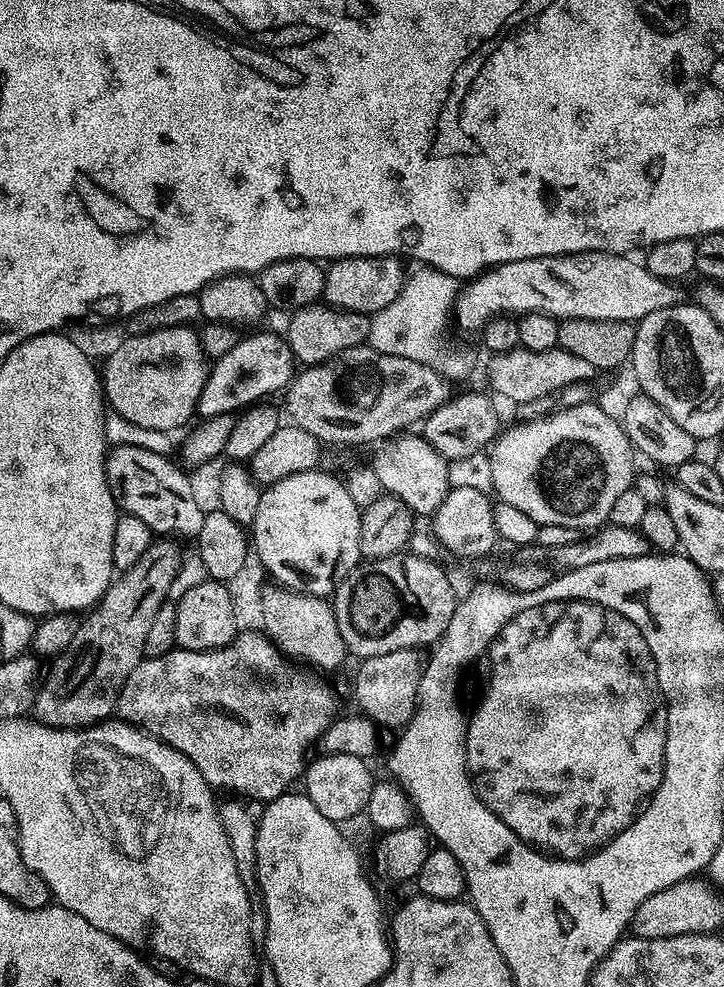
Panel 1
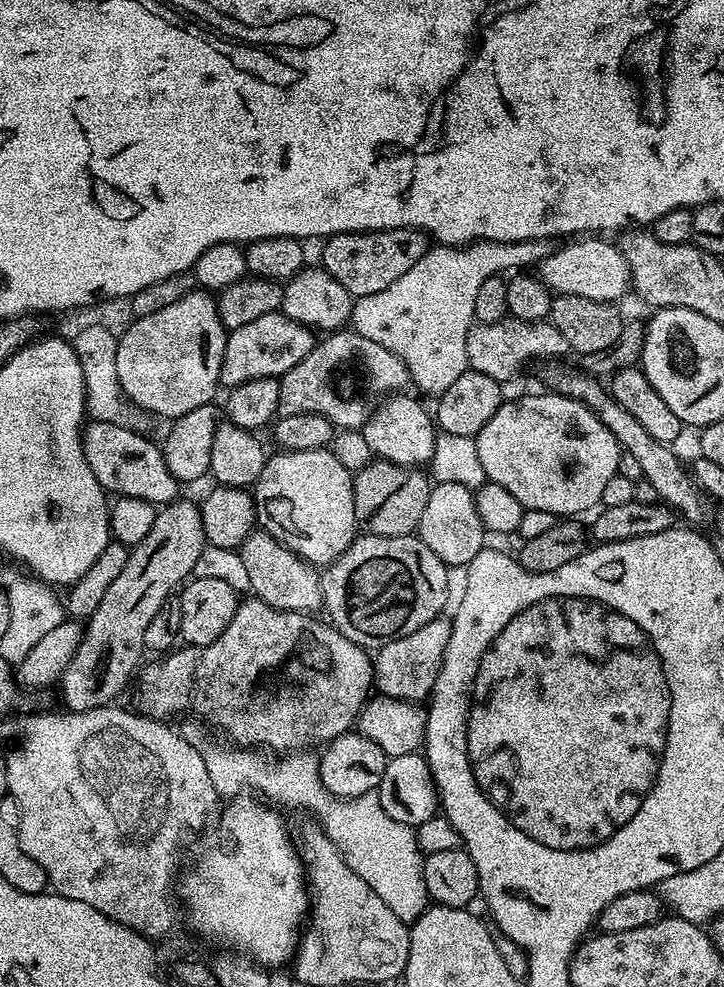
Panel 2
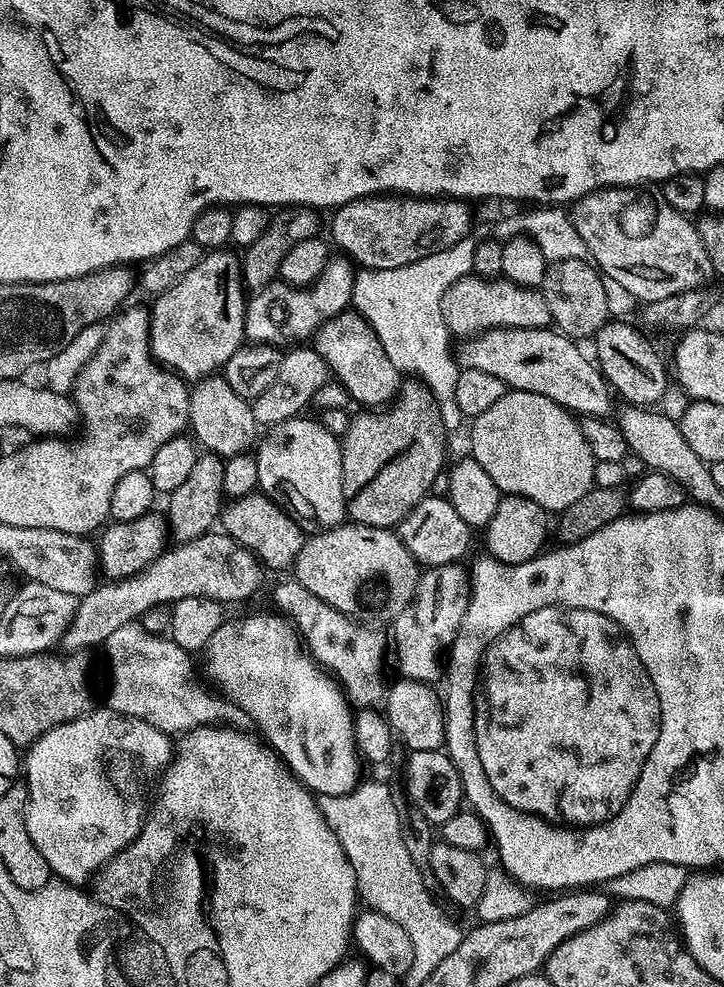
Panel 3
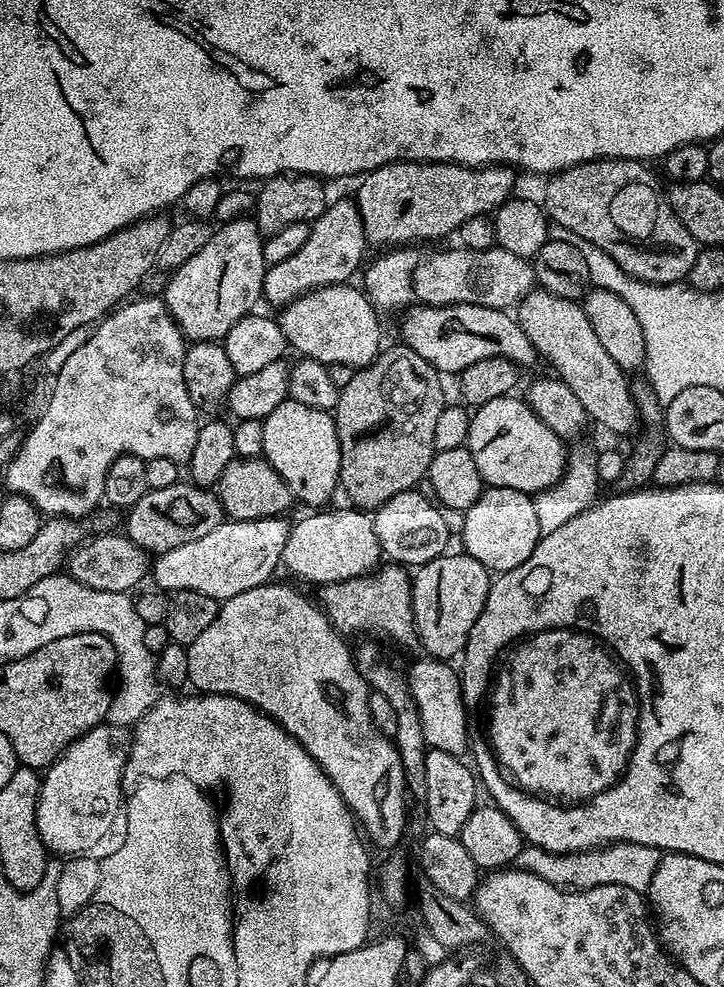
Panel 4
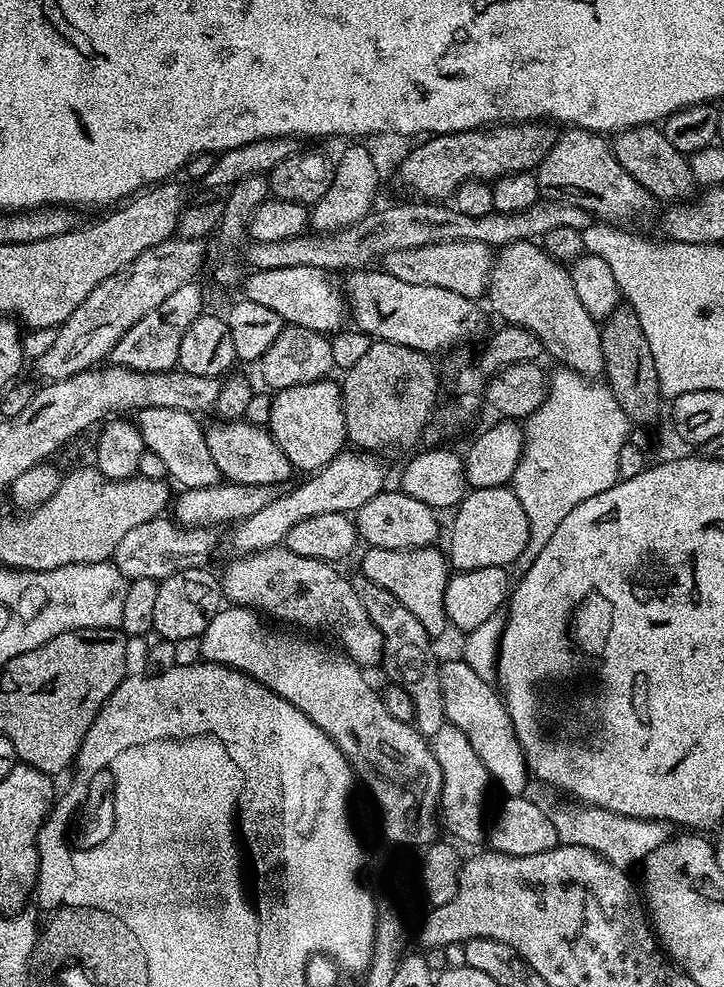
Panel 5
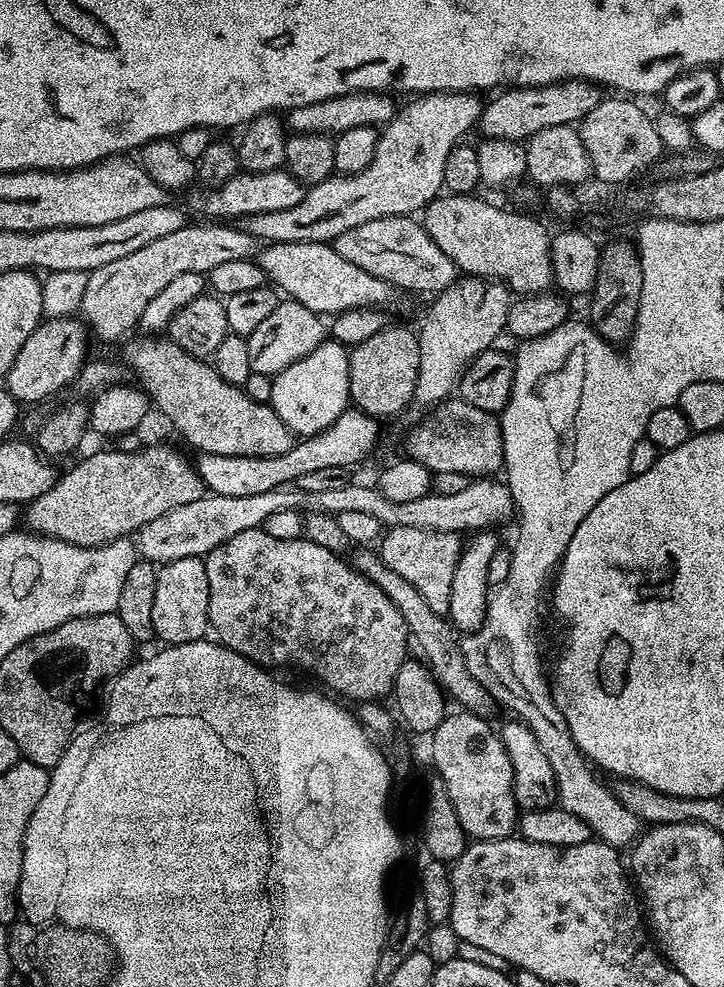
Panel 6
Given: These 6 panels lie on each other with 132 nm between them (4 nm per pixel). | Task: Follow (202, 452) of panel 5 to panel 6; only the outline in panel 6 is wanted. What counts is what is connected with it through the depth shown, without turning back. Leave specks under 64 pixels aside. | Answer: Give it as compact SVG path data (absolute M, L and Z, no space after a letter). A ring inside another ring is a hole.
M349 410L337 420L330 422L326 430L293 443L291 448L277 451L275 456L219 456L200 454L195 457L196 473L202 478L209 493L230 498L242 498L249 494L266 494L275 488L295 483L302 474L327 468L351 469L351 464L360 464L376 448L380 440L377 417L367 416L359 410Z

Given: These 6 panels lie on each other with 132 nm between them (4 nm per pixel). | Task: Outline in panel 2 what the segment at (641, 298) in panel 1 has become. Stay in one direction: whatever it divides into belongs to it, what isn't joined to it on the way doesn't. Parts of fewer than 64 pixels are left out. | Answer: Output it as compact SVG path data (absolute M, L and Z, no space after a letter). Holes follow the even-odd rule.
M576 238L565 248L549 251L548 255L540 261L538 265L538 279L543 282L553 293L561 296L577 296L578 298L590 298L594 302L620 302L627 292L630 292L632 275L630 266L626 262L624 255L620 253L619 247L615 243L607 244L604 238Z

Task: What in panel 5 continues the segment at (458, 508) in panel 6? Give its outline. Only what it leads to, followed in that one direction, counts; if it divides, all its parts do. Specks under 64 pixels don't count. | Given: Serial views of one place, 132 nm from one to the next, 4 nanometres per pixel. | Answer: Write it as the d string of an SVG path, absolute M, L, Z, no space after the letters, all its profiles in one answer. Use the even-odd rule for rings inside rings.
M172 518L142 522L142 526L134 526L118 542L114 563L128 581L150 578L159 582L178 570L207 565L208 555L216 548L216 534L211 528L186 528Z

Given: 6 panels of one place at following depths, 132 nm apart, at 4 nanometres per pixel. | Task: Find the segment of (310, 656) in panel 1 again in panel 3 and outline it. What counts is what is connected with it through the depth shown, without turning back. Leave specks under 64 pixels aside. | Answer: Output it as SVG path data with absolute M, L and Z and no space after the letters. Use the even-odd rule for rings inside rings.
M259 490L249 496L240 496L225 503L218 524L225 536L231 536L246 551L252 552L265 569L291 569L306 539L305 529L301 527L296 517Z

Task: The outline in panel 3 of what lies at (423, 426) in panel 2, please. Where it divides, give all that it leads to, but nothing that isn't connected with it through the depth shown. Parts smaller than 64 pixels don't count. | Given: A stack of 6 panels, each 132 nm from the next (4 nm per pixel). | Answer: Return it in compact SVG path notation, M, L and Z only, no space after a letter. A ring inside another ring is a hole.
M355 311L341 312L322 325L314 337L314 347L355 403L357 400L365 409L376 410L395 401L402 387L402 373L390 362L386 350L382 350L374 330Z

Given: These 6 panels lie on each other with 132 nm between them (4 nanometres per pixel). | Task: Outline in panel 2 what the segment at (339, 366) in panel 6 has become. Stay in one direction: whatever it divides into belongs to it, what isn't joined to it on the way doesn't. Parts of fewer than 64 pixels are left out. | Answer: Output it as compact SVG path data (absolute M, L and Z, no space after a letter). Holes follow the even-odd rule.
M319 448L318 450L304 450L298 452L285 452L283 450L275 453L277 456L269 455L262 466L262 474L256 479L254 485L254 499L256 502L256 518L257 521L264 520L271 526L270 531L272 536L279 542L290 549L295 556L301 556L305 563L313 566L327 566L333 564L339 556L352 545L353 540L358 535L358 527L356 524L355 510L354 510L354 488L353 488L353 473L346 470L346 466L342 466L342 462L338 462L338 458L334 458L334 454L328 448Z

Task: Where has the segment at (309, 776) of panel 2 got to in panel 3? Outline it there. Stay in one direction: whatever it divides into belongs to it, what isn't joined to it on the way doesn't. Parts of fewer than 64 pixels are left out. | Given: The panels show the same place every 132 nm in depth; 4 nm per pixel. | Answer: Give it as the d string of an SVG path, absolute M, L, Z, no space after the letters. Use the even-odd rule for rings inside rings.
M133 622L118 626L110 641L112 647L112 676L116 679L116 692L106 700L107 707L123 716L133 716L150 722L158 730L169 734L187 734L196 728L234 728L248 730L253 727L250 714L219 694L207 692L191 676L190 653L182 650L167 635L155 636ZM365 779L357 783L355 788L351 788L346 794L337 796L321 796L318 803L320 813L324 815L324 820L334 830L346 858L356 875L356 886L358 896L364 900L369 909L382 913L386 918L398 922L406 934L410 934L410 942L416 952L416 964L420 964L420 882L425 878L420 872L412 857L406 833L406 824L402 819L402 812L396 809L396 800L392 797L392 792L384 784L379 784L376 780Z

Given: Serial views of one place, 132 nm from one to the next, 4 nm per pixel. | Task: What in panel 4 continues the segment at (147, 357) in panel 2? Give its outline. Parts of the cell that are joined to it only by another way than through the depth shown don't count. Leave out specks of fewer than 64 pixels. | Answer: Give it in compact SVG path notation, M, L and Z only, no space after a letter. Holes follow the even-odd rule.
M255 219L231 220L220 224L213 231L210 242L206 242L206 246L202 246L202 250L198 250L198 254L194 254L190 262L186 262L169 275L172 277L169 278L164 292L162 291L162 299L170 310L170 314L175 318L176 325L180 327L180 331L189 341L214 340L220 342L230 330L230 326L234 326L234 322L238 322L255 309L252 307L255 306L256 299L258 301L261 299L264 290L265 271L264 240Z

